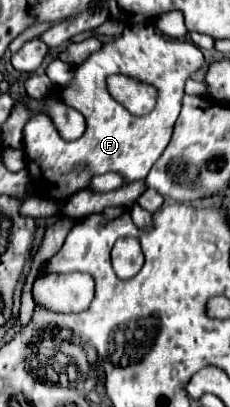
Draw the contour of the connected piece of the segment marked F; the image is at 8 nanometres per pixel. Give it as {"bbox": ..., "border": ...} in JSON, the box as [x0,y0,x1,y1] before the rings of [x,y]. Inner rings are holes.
{"bbox":[24,22,204,198],"border":[[[150,22],[130,24],[124,34],[114,42],[94,52],[82,66],[74,68],[74,80],[60,92],[60,98],[80,110],[86,118],[86,132],[74,142],[60,138],[58,130],[46,114],[38,114],[24,126],[24,152],[28,158],[28,172],[38,194],[50,198],[68,198],[90,184],[94,174],[120,172],[126,182],[144,178],[166,150],[174,122],[180,114],[184,82],[204,64],[204,54],[188,40],[174,40],[158,34]],[[112,74],[128,74],[158,88],[158,104],[146,116],[130,114],[116,102],[108,88],[106,78]]]}

